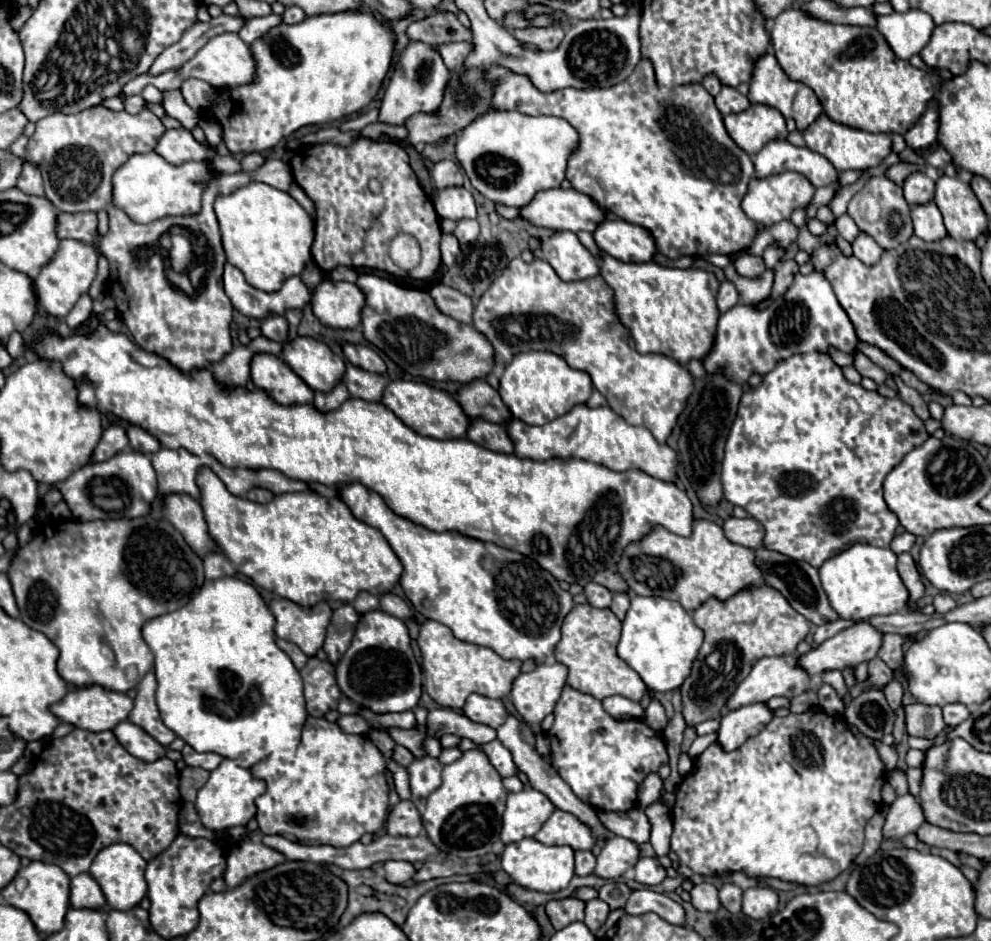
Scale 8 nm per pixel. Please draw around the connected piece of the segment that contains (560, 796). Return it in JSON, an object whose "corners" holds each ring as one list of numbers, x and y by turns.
{"corners":[[507,715,505,723,503,723,501,727,497,727,497,739,511,751,517,769,523,771,523,773,529,777,529,783,531,783,533,789,537,789,537,791,541,791,543,795,547,795,549,801,551,801,557,809,567,811,567,813,575,815,581,823,585,823,585,825,591,829,591,833,593,833,593,837,595,837,597,841,605,841,605,839,609,837,609,829,599,821,597,811,595,811,593,807,585,805,581,799,577,799,577,795,573,795,571,787,557,775,557,771,551,767,551,763,547,763,547,761,541,759,541,755,539,755,537,749,535,749,535,735,531,733,531,729,529,729,521,719,517,719,517,717,513,717,513,715]]}

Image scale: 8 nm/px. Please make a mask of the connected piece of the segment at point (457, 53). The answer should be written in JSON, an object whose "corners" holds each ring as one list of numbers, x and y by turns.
{"corners":[[453,42,437,46,443,61,448,69,453,70,454,65,462,65,472,50,473,45,468,42]]}

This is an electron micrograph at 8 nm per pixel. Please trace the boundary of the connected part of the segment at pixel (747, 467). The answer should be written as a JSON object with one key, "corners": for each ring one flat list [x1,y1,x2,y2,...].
{"corners":[[809,351,809,353,801,353,801,355,791,355,789,359,783,359,781,363,777,363,777,367,773,371,765,373,761,383,757,387,751,387,751,391,743,393,743,397,741,397,737,417,733,421,733,427,731,427,727,443,725,443,725,457,723,457,723,471,721,471,723,497,733,505,743,507,755,521,759,521,765,527,763,545,767,549,789,555,791,559,807,561,809,565,819,569,827,559,831,559,839,551,849,549,849,545,853,545,853,543,871,543,877,547,887,547,891,543,899,521,885,505,883,479,893,467,897,467,897,463,901,463,901,459,911,449,919,447,927,437,929,437,929,433,927,433,923,421,913,413,911,405,907,405,899,397,887,399,887,397,881,397,877,391,867,391,861,385,849,383,843,377,841,367,831,359,829,353]]}

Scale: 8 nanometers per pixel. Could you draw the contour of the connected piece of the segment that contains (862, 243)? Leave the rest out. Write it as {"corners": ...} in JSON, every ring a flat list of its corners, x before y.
{"corners":[[859,233,859,237,853,241,853,255,857,259,861,259,861,263,865,263,865,265,873,265,873,263,877,263,877,259,881,259,883,249,875,243,873,237]]}

